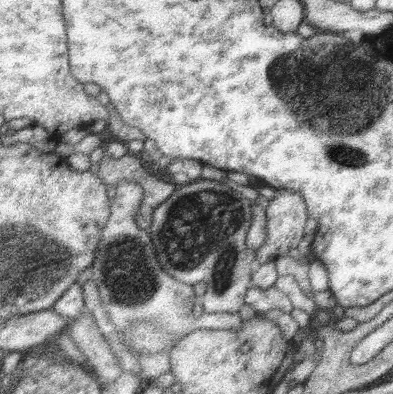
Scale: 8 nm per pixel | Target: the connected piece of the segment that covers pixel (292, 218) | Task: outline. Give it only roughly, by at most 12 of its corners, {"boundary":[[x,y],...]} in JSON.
{"boundary":[[278,189],[266,209],[256,265],[290,255],[310,219],[298,191]]}

